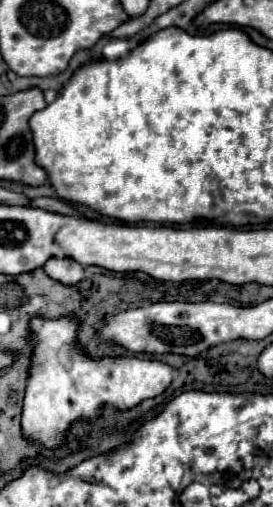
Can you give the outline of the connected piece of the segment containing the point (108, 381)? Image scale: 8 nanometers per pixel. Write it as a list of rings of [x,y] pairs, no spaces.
[[[62,316],[58,320],[30,318],[28,322],[28,342],[32,346],[24,412],[22,412],[22,430],[26,438],[40,442],[46,448],[58,446],[70,422],[96,418],[100,406],[116,406],[120,410],[134,408],[146,398],[162,394],[172,382],[172,366],[136,358],[136,356],[88,356],[76,342],[78,320]]]

